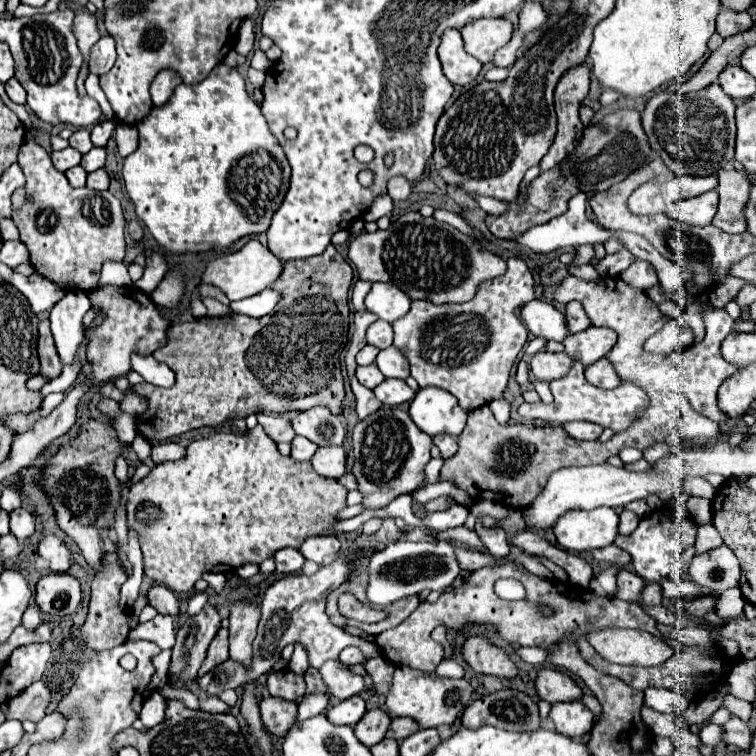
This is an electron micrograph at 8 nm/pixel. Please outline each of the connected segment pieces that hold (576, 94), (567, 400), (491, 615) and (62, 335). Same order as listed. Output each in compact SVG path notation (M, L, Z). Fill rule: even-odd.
M585 64L571 68L555 88L555 110L557 110L557 136L547 156L541 160L541 170L555 168L563 158L567 158L583 134L583 124L579 120L579 106L589 94L589 68Z
M575 362L565 378L551 381L550 389L554 398L553 404L543 404L543 402L527 404L525 402L519 408L519 414L523 418L539 418L539 420L545 420L551 424L563 424L563 422L571 422L571 420L587 420L587 422L595 422L603 428L613 428L615 432L621 432L633 420L637 420L639 414L649 404L645 392L633 382L623 382L613 390L603 390L603 388L589 384L583 376L583 364L581 362Z
M499 560L495 566L485 566L477 572L473 572L469 576L467 582L463 582L459 588L453 588L449 592L443 592L439 596L439 600L435 604L431 602L421 602L407 620L403 620L399 626L385 630L377 636L377 646L383 652L383 658L397 664L397 666L409 666L421 672L433 672L437 668L437 664L443 658L443 646L439 642L435 642L431 638L433 628L437 626L445 626L451 630L461 630L465 624L481 624L485 628L495 628L497 634L507 640L509 644L517 644L517 646L551 646L555 642L559 642L565 634L575 632L577 638L577 646L581 650L581 656L599 672L605 672L609 676L621 678L623 682L633 682L633 670L629 670L629 666L619 666L619 664L611 664L607 660L603 660L593 646L589 646L589 642L583 638L585 632L589 630L601 630L601 628L630 628L640 629L649 632L659 638L661 633L655 628L655 620L651 616L647 616L639 604L633 602L623 602L619 598L605 598L605 596L595 596L589 588L581 588L581 586L573 586L571 582L561 582L561 580L543 580L527 570L517 568L517 564L513 560ZM499 578L515 578L519 580L525 590L527 596L525 600L519 602L507 602L501 600L495 592L493 592L493 584ZM537 604L549 604L555 608L555 614L549 618L543 618L537 612Z
M85 292L67 294L53 310L51 310L51 332L55 336L55 346L63 364L73 364L77 348L83 340L81 320L85 312L91 308L89 296Z

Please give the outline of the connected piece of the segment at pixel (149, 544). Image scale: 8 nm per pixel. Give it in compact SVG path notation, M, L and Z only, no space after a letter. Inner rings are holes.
M257 424L253 430L249 430L247 434L213 434L209 438L203 438L203 440L197 440L197 442L191 442L187 446L187 456L179 462L163 462L163 464L157 464L151 474L147 478L143 478L141 482L133 484L127 498L127 522L131 528L135 528L139 532L139 542L141 542L141 550L143 550L143 562L145 562L145 576L153 578L155 582L167 586L169 590L177 592L177 594L183 594L183 592L193 592L193 584L201 578L203 572L221 572L221 574L227 574L227 572L233 572L237 568L241 568L243 564L249 564L249 562L255 562L255 564L261 564L265 558L273 556L277 550L285 548L285 546L291 546L291 548L299 548L301 542L309 536L315 536L319 534L321 530L325 528L331 528L335 526L339 520L335 520L335 514L339 510L345 508L345 496L347 496L347 490L333 478L321 478L311 462L293 462L293 458L287 458L287 456L281 456L275 442L265 434L265 430L261 430L261 426Z

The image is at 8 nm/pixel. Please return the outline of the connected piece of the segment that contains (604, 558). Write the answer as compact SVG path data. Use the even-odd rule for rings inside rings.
M609 544L609 546L605 546L605 548L595 550L593 556L595 556L595 560L599 560L599 562L609 562L609 564L615 564L615 566L625 566L625 564L631 560L631 556L629 556L625 550L617 548L615 544Z

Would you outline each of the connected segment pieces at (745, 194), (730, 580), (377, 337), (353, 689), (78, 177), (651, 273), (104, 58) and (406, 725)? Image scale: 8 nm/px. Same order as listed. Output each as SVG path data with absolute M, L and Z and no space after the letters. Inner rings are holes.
M735 168L721 170L717 178L719 178L719 186L717 186L719 210L713 218L713 226L729 234L741 234L745 232L743 206L749 198L751 182L745 172L739 172Z
M719 546L709 552L695 554L689 566L689 576L695 584L711 592L723 592L727 588L737 588L741 568L735 554L727 546Z
M385 320L373 322L369 326L369 330L367 330L367 342L373 344L375 348L379 348L379 350L391 346L393 344L393 328L391 328L391 324L385 322Z
M327 660L321 666L321 676L337 700L347 700L349 696L355 696L364 689L363 677L351 674L351 670L343 666L337 666L337 660Z
M73 166L65 172L67 180L71 186L85 186L85 178L87 178L87 172L83 170L83 166Z
M635 260L625 272L621 272L621 278L625 284L639 288L639 290L649 290L651 286L659 284L653 266L645 260Z
M107 34L107 36L101 36L95 44L93 44L93 50L91 50L91 58L89 58L89 70L97 76L105 74L111 66L115 64L115 42L113 38Z
M393 718L391 726L387 730L387 736L395 738L397 742L401 742L403 738L411 736L417 730L419 730L419 726L417 726L417 722L413 718Z

